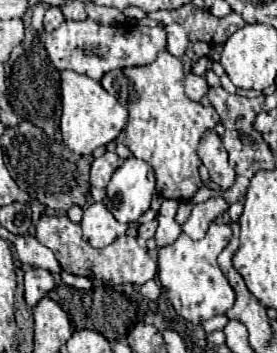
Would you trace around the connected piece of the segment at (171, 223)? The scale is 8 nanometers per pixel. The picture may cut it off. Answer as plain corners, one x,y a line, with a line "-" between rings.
165,199
161,203
161,209
159,209
159,227
157,227
157,233
155,233
155,241
157,241
157,247
165,247
165,245
171,245
179,233
181,233
181,225
175,221
175,215
177,215
177,207
179,203
173,201
173,199

